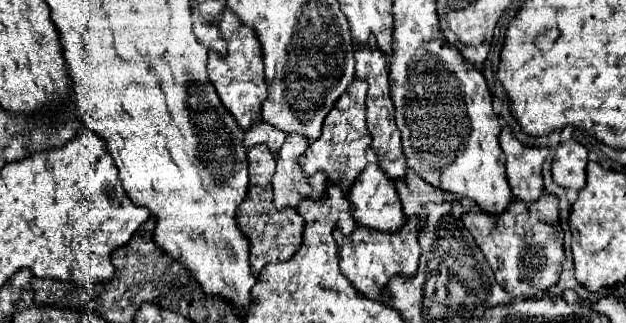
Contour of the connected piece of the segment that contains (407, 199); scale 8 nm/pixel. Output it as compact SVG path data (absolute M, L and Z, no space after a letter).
M413 169L407 171L407 175L403 179L399 179L397 185L397 193L401 197L401 203L403 203L403 213L407 217L421 217L423 215L423 205L429 203L429 201L451 201L451 199L457 199L453 193L449 191L443 191L443 189L437 189L433 185L427 185L427 181L419 179Z

